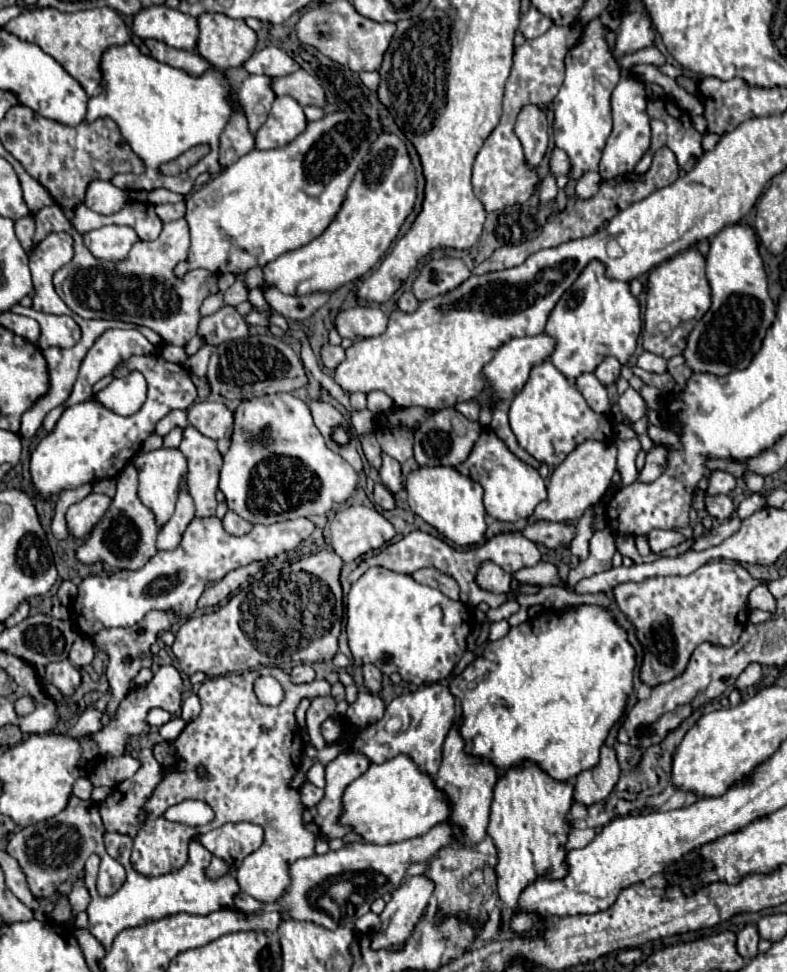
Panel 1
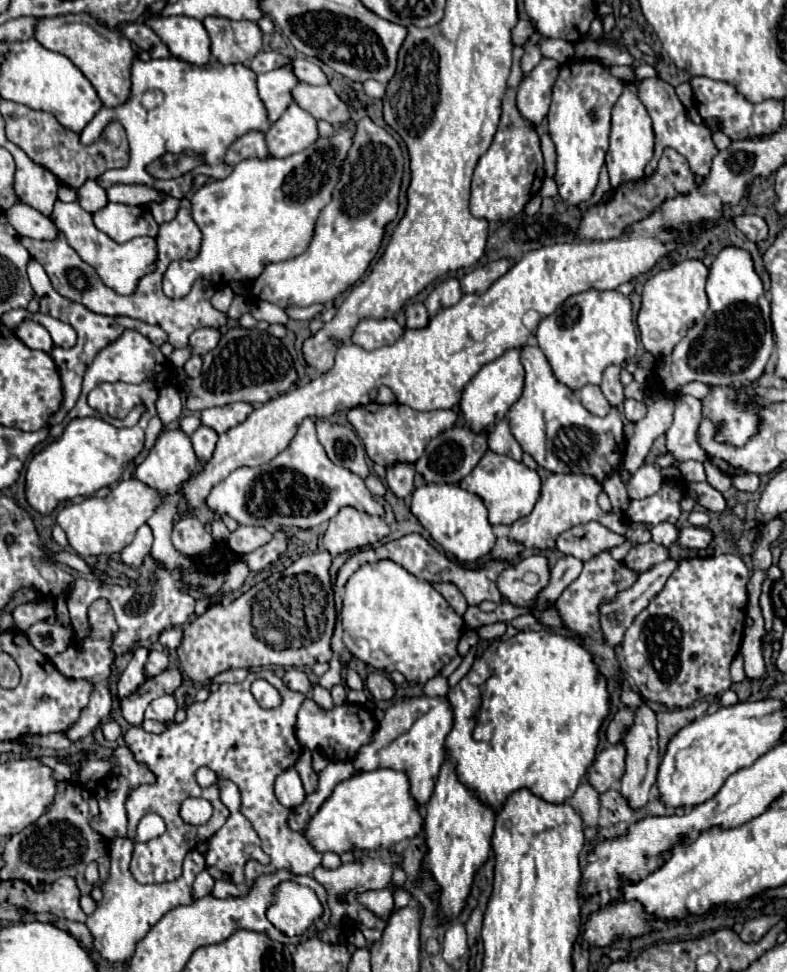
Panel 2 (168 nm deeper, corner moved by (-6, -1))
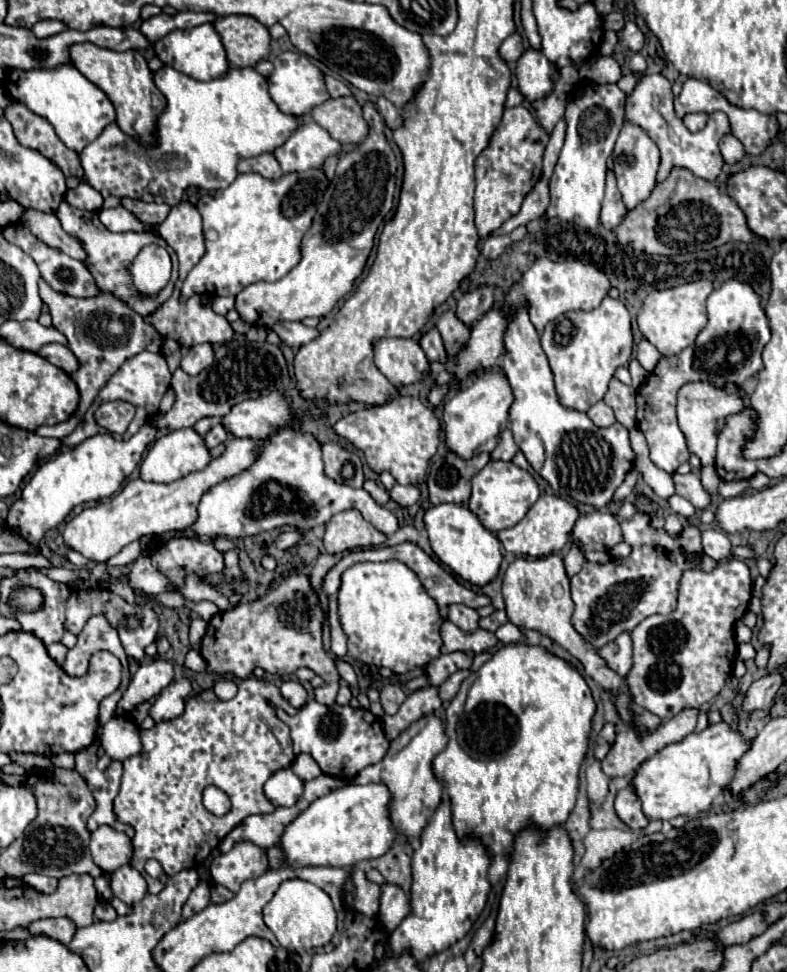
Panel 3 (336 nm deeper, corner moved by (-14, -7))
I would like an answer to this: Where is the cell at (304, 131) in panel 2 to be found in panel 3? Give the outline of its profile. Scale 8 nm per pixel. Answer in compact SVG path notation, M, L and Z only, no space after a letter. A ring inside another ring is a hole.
M312 119L300 123L290 139L274 151L284 173L322 167L332 153L340 153L340 143Z

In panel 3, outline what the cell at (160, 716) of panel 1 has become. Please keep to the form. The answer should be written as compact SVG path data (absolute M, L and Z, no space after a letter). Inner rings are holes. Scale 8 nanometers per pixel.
M188 679L172 681L166 689L160 691L156 703L150 709L150 717L156 723L162 723L162 721L170 721L170 719L180 717L184 713L186 697L188 697L190 689L192 687L190 687L190 681Z

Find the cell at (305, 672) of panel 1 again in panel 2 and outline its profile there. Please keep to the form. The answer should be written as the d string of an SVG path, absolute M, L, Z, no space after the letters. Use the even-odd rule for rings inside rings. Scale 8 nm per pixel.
M288 669L282 677L284 685L290 687L292 691L300 691L300 693L308 693L310 691L310 681L306 677L304 671L298 671L298 669Z

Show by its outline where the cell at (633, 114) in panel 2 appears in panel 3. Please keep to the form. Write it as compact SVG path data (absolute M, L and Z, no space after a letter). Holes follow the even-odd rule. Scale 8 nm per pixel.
M624 121L624 127L620 131L620 137L618 137L614 153L612 153L612 159L614 159L614 173L618 179L618 189L624 197L624 203L628 209L634 209L638 203L648 199L648 195L652 193L652 189L656 185L656 171L660 165L658 147L640 125Z

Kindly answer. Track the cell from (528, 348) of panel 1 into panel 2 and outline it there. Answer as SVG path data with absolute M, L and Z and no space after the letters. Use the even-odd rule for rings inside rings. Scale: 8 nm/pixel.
M510 349L500 359L486 363L460 393L458 407L464 419L464 427L468 427L472 433L480 433L492 427L496 419L500 421L502 417L506 417L512 403L516 403L516 399L522 395L522 387L524 387L524 369L520 363L520 349Z

